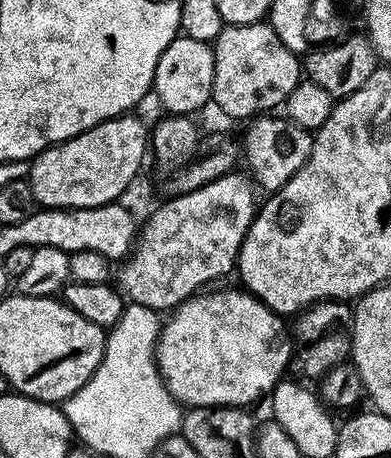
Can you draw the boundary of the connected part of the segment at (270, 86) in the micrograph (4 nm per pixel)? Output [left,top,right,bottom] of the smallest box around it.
[212,20,303,119]

